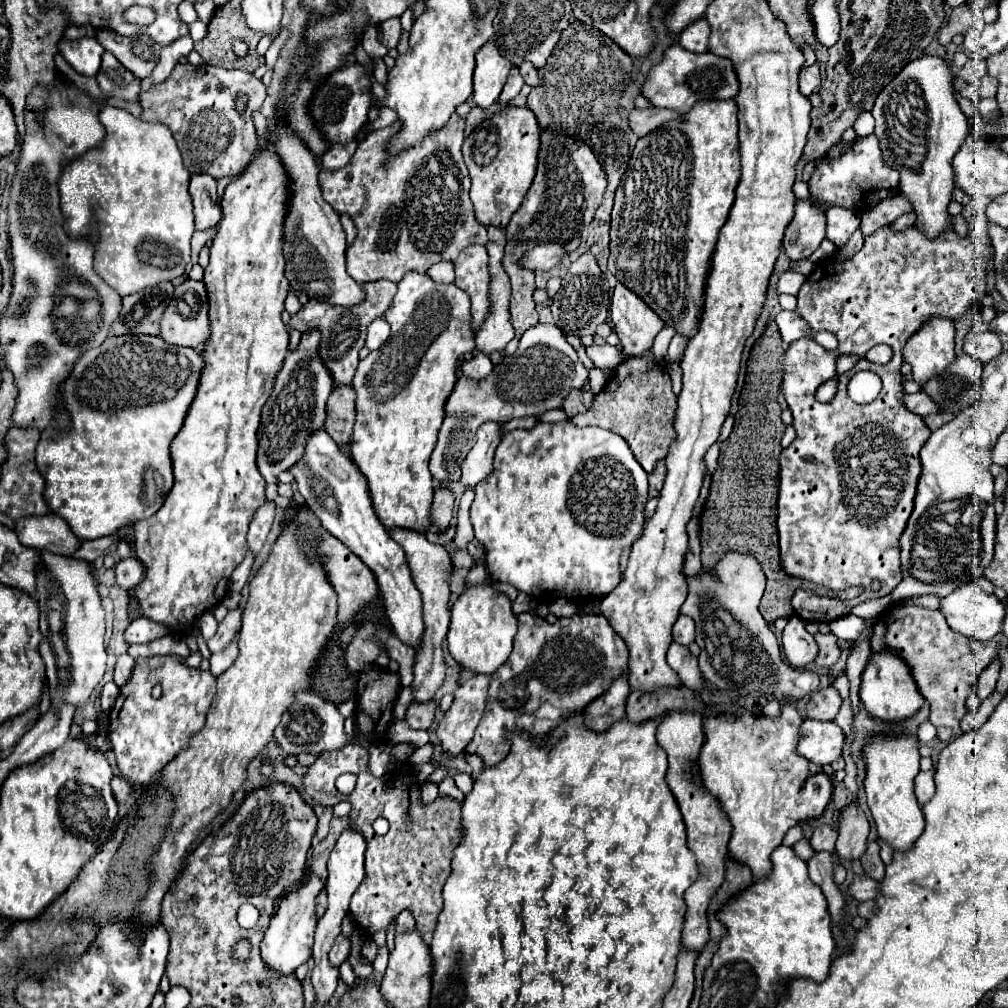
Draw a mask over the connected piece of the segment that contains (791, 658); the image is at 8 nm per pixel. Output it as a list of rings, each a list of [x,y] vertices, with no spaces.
[[[792,616],[782,632],[782,648],[790,666],[806,666],[818,656],[818,644],[810,632],[804,628],[804,620]]]

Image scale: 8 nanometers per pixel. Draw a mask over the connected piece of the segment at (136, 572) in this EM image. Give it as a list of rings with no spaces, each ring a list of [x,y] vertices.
[[[128,556],[126,560],[120,560],[116,564],[114,572],[116,572],[116,584],[120,588],[124,588],[124,590],[132,590],[136,584],[140,584],[142,574],[144,574],[144,568],[138,562],[138,558]]]

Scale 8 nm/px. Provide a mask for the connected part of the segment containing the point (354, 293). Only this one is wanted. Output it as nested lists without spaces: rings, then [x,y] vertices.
[[[280,122],[274,130],[280,130],[276,142],[276,152],[282,158],[282,164],[288,168],[292,180],[292,198],[290,210],[284,224],[284,258],[286,258],[286,278],[292,290],[306,294],[308,298],[316,298],[320,302],[328,302],[332,306],[356,306],[366,294],[364,288],[352,280],[346,272],[346,232],[340,224],[338,212],[322,198],[318,186],[318,162],[304,146],[304,142]]]

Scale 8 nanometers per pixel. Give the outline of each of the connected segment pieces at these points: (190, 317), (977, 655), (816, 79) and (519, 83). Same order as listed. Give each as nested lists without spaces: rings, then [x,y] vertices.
[[[188,278],[184,284],[174,288],[172,302],[168,304],[168,308],[164,310],[164,314],[160,318],[158,336],[172,346],[198,348],[206,342],[206,338],[210,336],[210,324],[208,324],[208,298],[206,298],[204,282],[196,282],[196,280]]]
[[[898,604],[898,606],[892,606],[890,612],[886,612],[882,618],[878,618],[876,626],[874,626],[872,650],[878,652],[886,646],[896,650],[912,668],[912,676],[920,688],[920,694],[930,704],[930,722],[938,728],[938,740],[948,744],[948,742],[956,740],[958,736],[962,736],[960,720],[966,714],[966,698],[976,688],[980,672],[998,656],[998,642],[994,642],[994,640],[980,642],[976,638],[968,638],[964,634],[952,632],[940,610],[928,610],[928,608],[920,608],[914,604]]]
[[[814,64],[810,68],[802,68],[800,70],[800,92],[804,96],[810,96],[818,86],[820,86],[820,70],[818,70],[818,64]]]
[[[512,68],[510,74],[508,74],[508,80],[506,80],[504,88],[502,88],[502,94],[500,94],[498,102],[500,102],[500,104],[508,104],[510,100],[514,100],[514,98],[520,94],[522,86],[524,86],[524,80],[520,78],[518,68]]]

